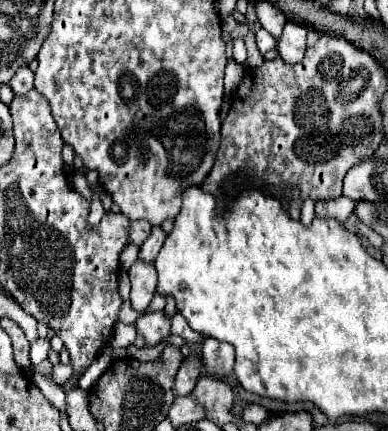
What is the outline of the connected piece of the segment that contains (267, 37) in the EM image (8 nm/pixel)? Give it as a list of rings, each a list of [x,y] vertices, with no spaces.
[[[261,28],[261,30],[257,30],[257,46],[259,46],[261,54],[265,54],[267,50],[271,50],[271,48],[277,46],[277,40],[271,38],[271,34],[267,34],[267,32]]]

